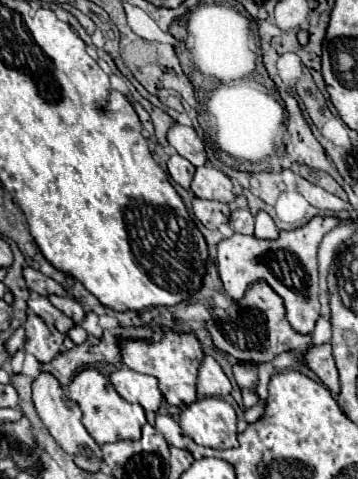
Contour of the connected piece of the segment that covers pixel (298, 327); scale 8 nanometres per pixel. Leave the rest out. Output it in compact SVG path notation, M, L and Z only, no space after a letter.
M313 217L307 225L293 231L279 231L275 241L257 239L255 235L231 235L223 239L217 247L217 269L231 299L239 299L245 287L253 279L265 279L283 299L287 309L287 319L291 327L299 333L311 333L315 319L319 317L319 285L317 285L317 247L327 231L339 223L337 217Z

